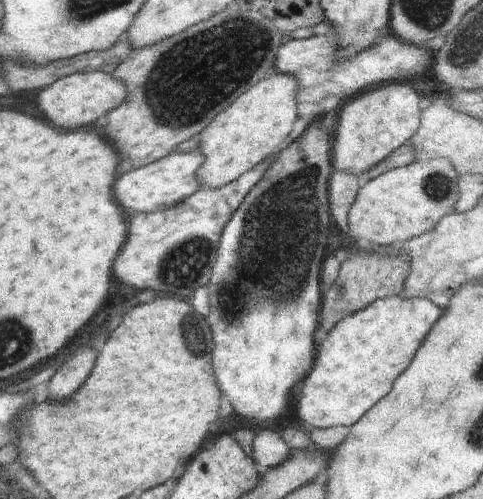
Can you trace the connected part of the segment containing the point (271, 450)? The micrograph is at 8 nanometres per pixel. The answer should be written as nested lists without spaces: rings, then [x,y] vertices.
[[[262,430],[254,438],[252,453],[257,469],[266,472],[282,464],[292,454],[292,450],[281,438],[280,433]]]

